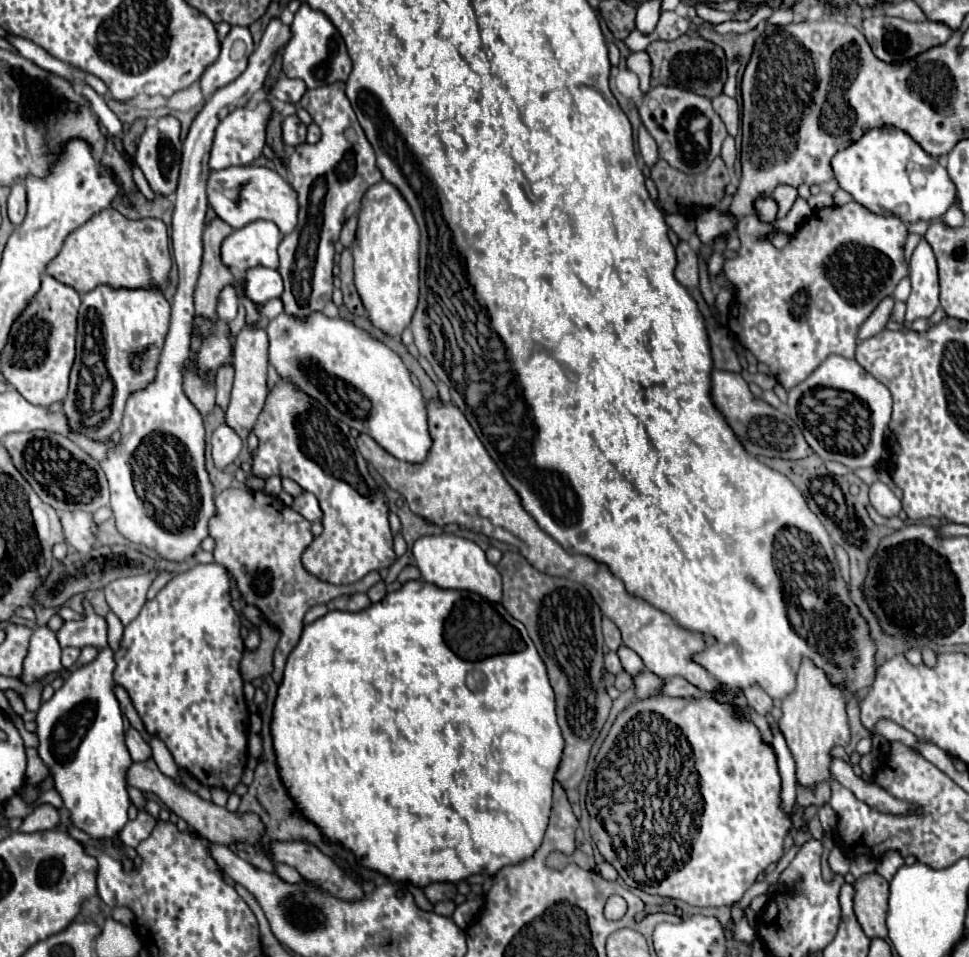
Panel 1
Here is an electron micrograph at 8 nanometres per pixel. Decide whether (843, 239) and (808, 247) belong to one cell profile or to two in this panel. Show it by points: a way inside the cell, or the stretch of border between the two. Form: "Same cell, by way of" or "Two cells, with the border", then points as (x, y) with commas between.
Same cell, by way of (826, 244)

